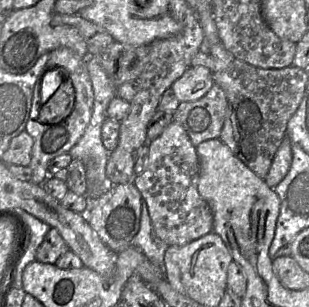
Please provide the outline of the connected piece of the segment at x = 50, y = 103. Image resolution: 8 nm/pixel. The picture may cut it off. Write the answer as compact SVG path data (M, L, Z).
M68 77L52 94L49 100L42 104L38 121L47 125L58 124L71 114L74 105L74 87L70 77Z

